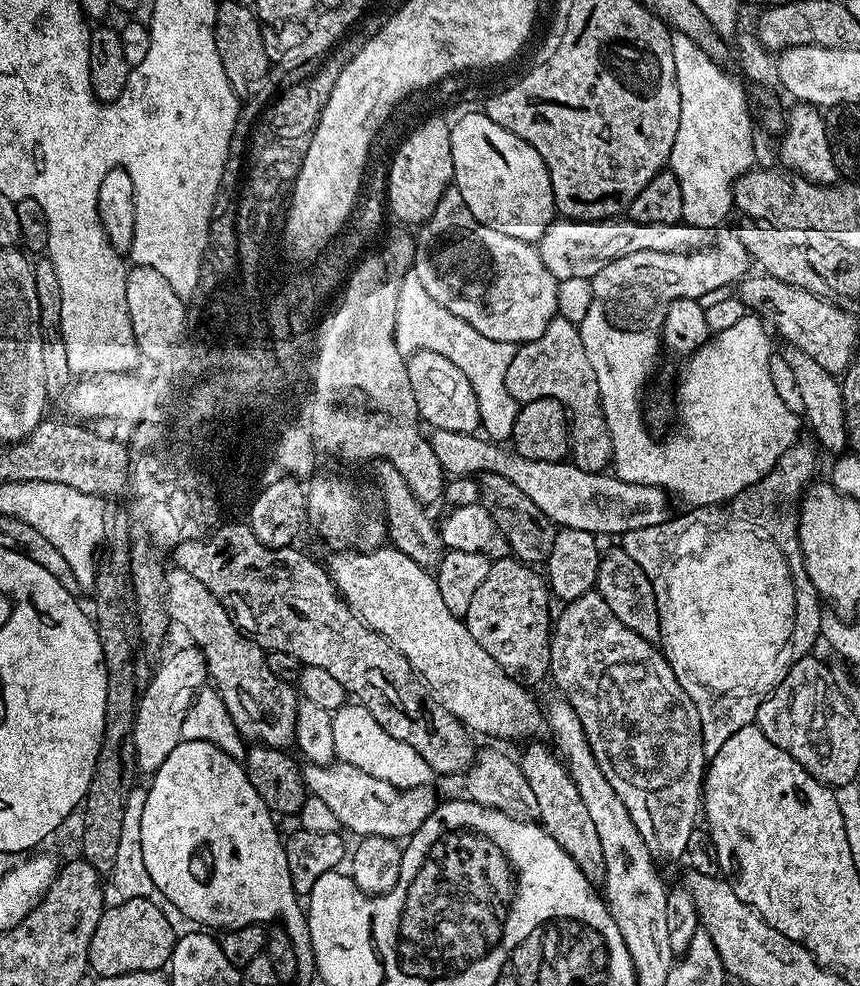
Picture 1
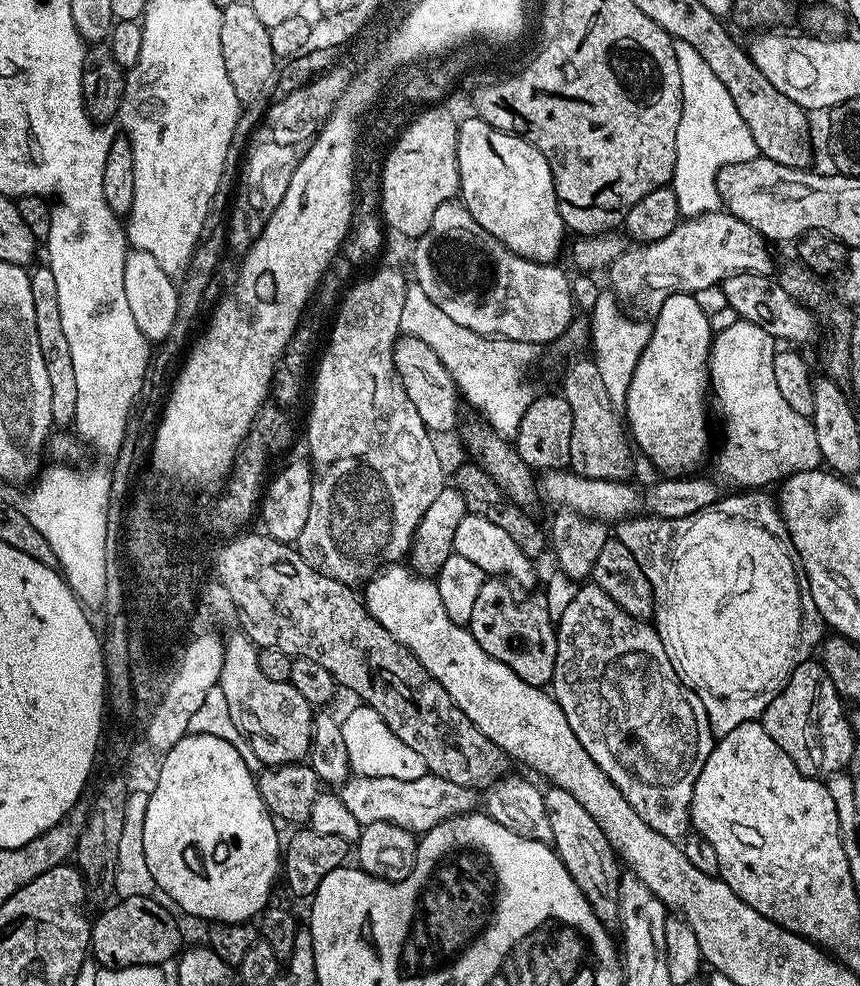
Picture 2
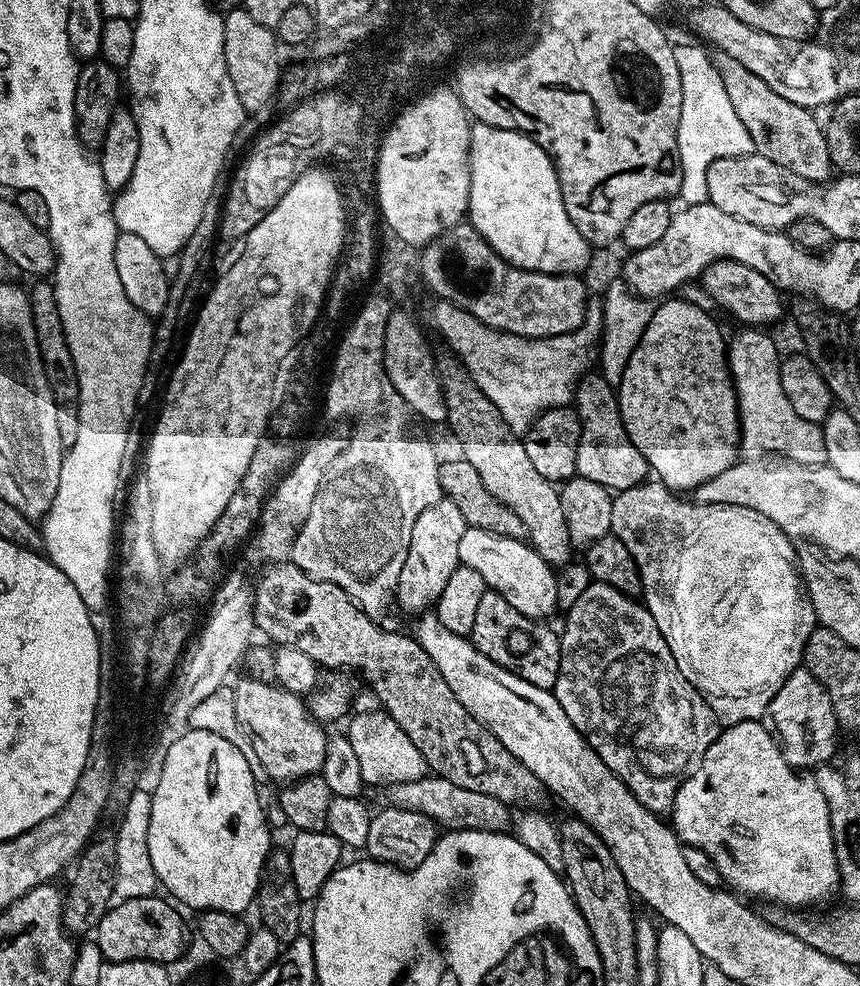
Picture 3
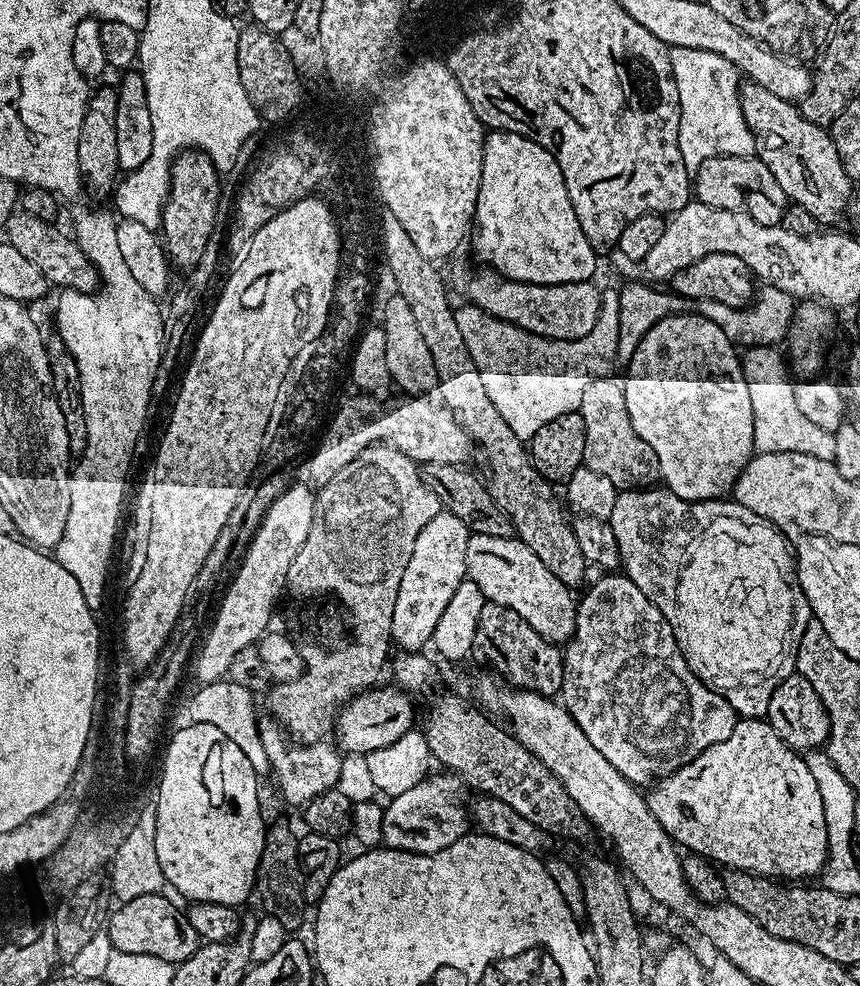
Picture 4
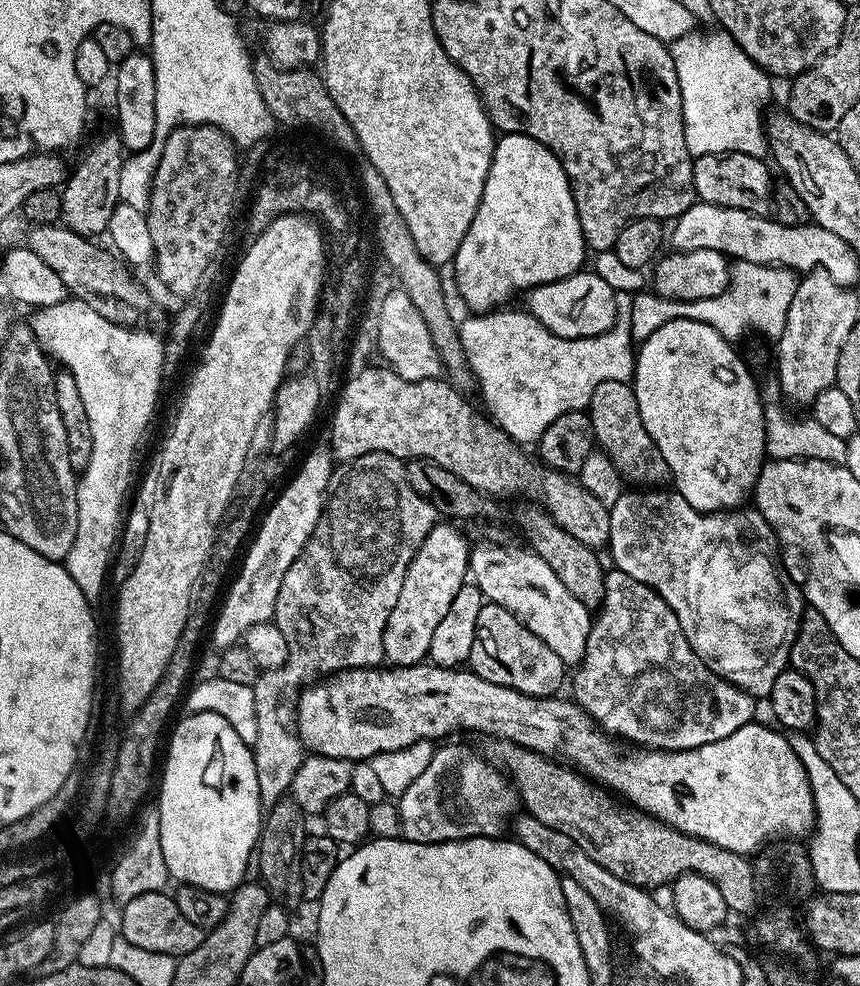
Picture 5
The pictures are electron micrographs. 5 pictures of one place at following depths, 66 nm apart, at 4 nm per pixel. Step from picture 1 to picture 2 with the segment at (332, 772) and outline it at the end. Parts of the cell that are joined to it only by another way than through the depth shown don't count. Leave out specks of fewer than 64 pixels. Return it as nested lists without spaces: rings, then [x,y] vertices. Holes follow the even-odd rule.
[[[352,774],[339,785],[338,795],[350,810],[350,814],[358,818],[361,826],[374,822],[390,822],[417,834],[428,832],[451,816],[461,816],[477,811],[478,808],[477,789],[463,788],[446,778],[431,774],[413,780],[370,778]]]

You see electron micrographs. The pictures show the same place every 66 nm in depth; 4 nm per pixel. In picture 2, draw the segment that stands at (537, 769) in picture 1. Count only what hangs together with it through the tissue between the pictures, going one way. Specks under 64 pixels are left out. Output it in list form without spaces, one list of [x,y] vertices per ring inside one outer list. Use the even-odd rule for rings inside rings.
[[[555,786],[544,792],[546,814],[550,814],[550,834],[552,844],[560,860],[566,866],[570,878],[578,882],[578,890],[590,902],[594,914],[605,926],[615,925],[619,918],[619,882],[622,864],[616,855],[616,849],[606,838],[602,826],[590,818],[590,810],[566,790]]]

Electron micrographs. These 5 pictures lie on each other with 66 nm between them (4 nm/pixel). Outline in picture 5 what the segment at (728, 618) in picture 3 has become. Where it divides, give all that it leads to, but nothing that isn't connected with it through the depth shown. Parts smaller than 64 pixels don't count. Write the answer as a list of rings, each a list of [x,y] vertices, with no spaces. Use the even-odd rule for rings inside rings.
[[[625,490],[618,498],[618,502],[610,505],[610,538],[606,548],[607,551],[612,551],[612,560],[616,563],[613,565],[619,571],[630,574],[630,578],[650,586],[662,597],[666,606],[670,606],[670,610],[674,610],[690,646],[698,653],[706,667],[715,676],[721,676],[724,680],[729,680],[734,687],[741,688],[742,691],[747,692],[753,698],[759,698],[759,696],[771,697],[774,678],[778,678],[778,674],[785,672],[786,665],[789,663],[789,648],[795,642],[797,632],[799,632],[800,621],[797,619],[797,615],[802,610],[802,604],[798,598],[797,601],[794,598],[787,599],[784,597],[784,588],[778,574],[780,568],[778,565],[778,541],[775,532],[766,522],[764,516],[755,508],[749,508],[749,510],[746,510],[747,508],[729,509],[723,514],[705,514],[695,512],[690,506],[690,502],[686,502],[686,498],[682,498],[680,492],[675,490],[664,491],[668,490]]]

